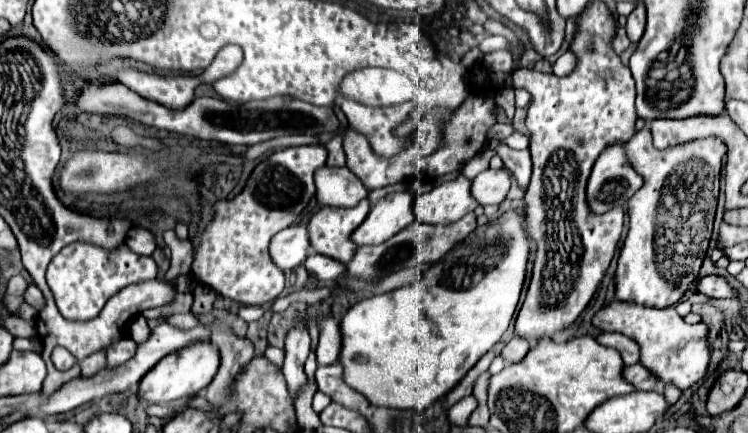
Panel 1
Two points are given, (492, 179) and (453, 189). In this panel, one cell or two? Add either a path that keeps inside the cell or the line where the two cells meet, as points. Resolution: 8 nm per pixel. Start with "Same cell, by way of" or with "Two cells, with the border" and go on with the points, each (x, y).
Two cells, with the border (472, 181), (472, 196), (473, 199), (476, 199), (479, 202), (479, 205)

